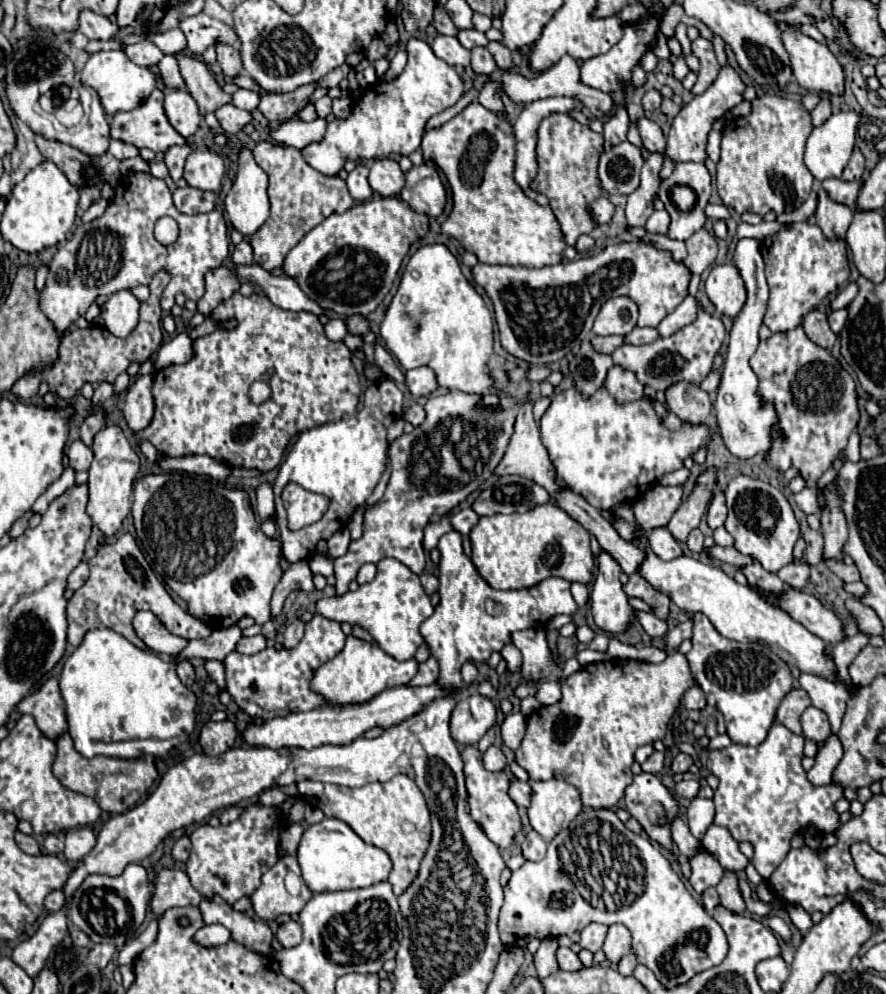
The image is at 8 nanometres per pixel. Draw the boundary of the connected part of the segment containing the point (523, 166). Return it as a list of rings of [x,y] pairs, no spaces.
[[[549,97],[533,101],[531,105],[525,105],[517,123],[513,125],[515,133],[515,183],[521,189],[527,189],[537,173],[537,157],[535,157],[535,145],[537,145],[537,129],[541,119],[549,117],[551,113],[567,113],[569,109],[581,109],[581,103],[567,97]]]

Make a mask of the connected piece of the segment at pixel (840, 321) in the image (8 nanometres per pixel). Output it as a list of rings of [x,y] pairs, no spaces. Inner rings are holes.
[[[843,307],[843,309],[837,309],[837,311],[831,311],[831,313],[829,313],[829,325],[831,325],[833,333],[839,333],[839,331],[843,329],[845,321],[847,321],[847,309],[845,309],[845,307]]]

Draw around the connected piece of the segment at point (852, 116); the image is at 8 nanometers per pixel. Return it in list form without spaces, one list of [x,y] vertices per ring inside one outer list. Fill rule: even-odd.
[[[855,111],[847,113],[835,113],[831,115],[821,127],[815,127],[813,133],[807,139],[807,149],[805,149],[805,165],[815,177],[815,181],[823,181],[829,177],[841,177],[843,167],[847,165],[853,147],[855,147],[855,137],[857,137],[857,125],[859,125],[859,115]]]

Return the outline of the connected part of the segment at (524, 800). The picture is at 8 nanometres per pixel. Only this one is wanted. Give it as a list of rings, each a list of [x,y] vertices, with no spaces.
[[[513,781],[511,787],[509,787],[509,795],[511,799],[515,801],[517,807],[529,807],[531,803],[531,795],[533,795],[533,789],[529,783],[521,783],[521,781]]]

